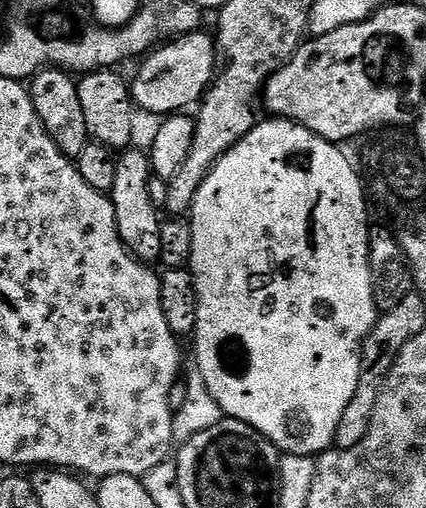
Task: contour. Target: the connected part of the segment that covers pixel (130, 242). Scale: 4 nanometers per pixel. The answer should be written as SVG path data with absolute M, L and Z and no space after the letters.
M127 149L117 156L116 182L113 183L108 194L116 209L116 229L120 233L120 241L124 241L124 245L137 259L158 261L160 260L160 229L164 219L148 193L148 181L152 177L150 156L145 150L134 150Z

